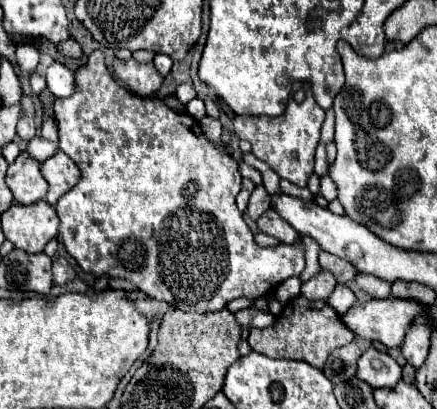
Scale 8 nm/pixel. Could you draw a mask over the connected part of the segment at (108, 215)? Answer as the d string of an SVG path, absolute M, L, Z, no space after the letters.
M94 51L84 67L80 67L76 73L76 93L66 97L66 99L56 99L54 103L54 115L60 127L60 151L64 151L82 171L82 177L70 193L66 193L58 203L56 203L56 213L60 217L60 241L66 247L68 255L76 259L76 263L100 277L122 277L132 281L140 291L144 291L148 297L166 301L182 311L188 313L206 313L206 311L218 311L224 307L228 301L238 299L238 297L248 297L248 299L258 299L268 293L272 293L282 281L286 281L292 275L300 275L304 271L304 249L302 243L296 245L284 245L280 243L278 247L258 247L254 241L252 231L242 219L242 213L236 207L236 195L242 189L242 177L238 171L238 161L228 153L222 151L222 145L216 145L206 139L200 123L190 117L188 113L176 113L168 105L164 105L160 99L142 99L128 91L124 85L116 83L112 75L108 73L104 65L104 55L100 51Z

